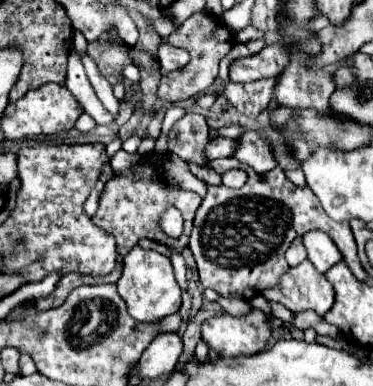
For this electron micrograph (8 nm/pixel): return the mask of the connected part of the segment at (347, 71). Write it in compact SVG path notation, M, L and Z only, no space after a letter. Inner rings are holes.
M339 65L337 71L333 73L333 81L335 81L337 89L341 89L341 87L347 87L347 85L357 83L357 77L353 75L351 67L347 67L347 65Z

